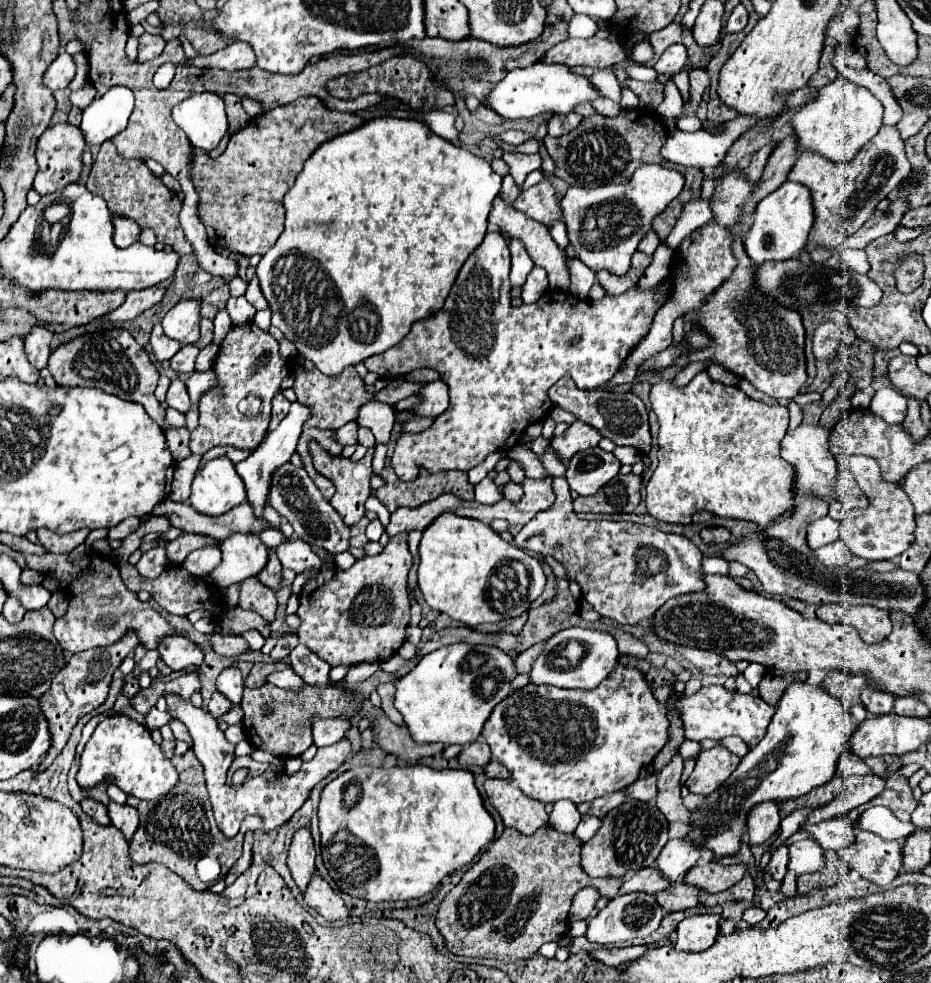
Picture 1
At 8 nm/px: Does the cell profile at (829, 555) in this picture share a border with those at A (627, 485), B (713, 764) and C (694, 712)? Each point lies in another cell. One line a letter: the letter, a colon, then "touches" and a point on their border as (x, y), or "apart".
A: apart
B: apart
C: apart

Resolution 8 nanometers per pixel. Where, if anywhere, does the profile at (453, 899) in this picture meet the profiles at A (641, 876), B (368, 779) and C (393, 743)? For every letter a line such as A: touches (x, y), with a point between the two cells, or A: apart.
A: touches (620, 886)
B: touches (488, 844)
C: apart

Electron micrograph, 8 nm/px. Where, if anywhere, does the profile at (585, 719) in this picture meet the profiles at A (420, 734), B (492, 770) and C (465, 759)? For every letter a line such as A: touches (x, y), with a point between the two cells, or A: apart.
A: touches (491, 711)
B: touches (504, 767)
C: touches (488, 747)

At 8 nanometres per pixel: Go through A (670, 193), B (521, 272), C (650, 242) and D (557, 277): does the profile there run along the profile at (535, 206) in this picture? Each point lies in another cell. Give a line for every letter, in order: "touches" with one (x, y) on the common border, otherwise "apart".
A: touches (561, 212)
B: apart
C: apart
D: touches (530, 217)

